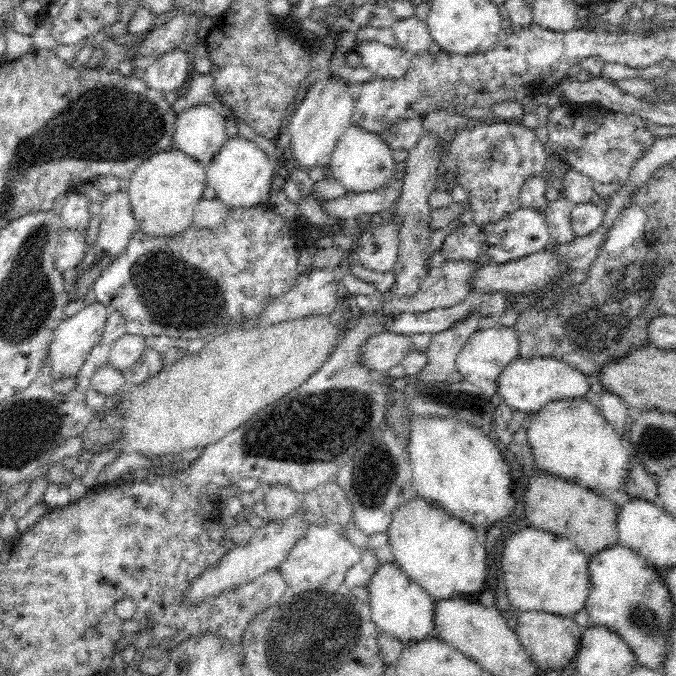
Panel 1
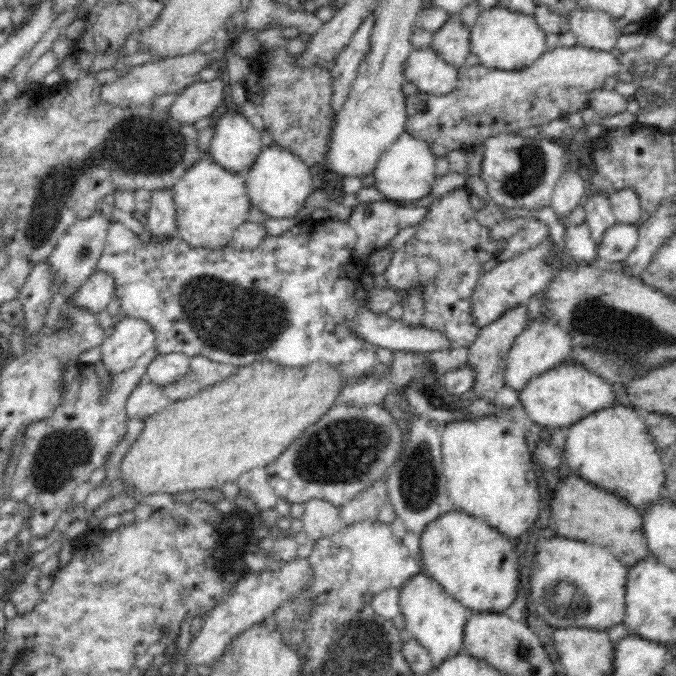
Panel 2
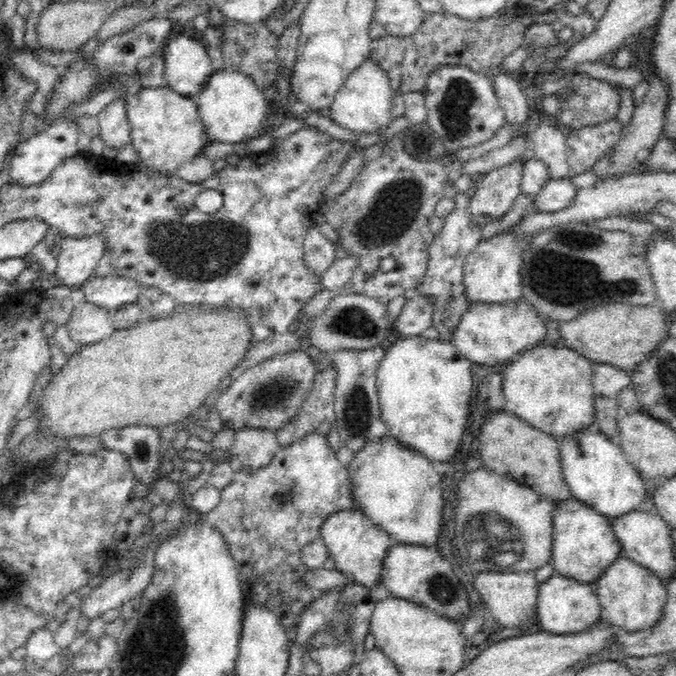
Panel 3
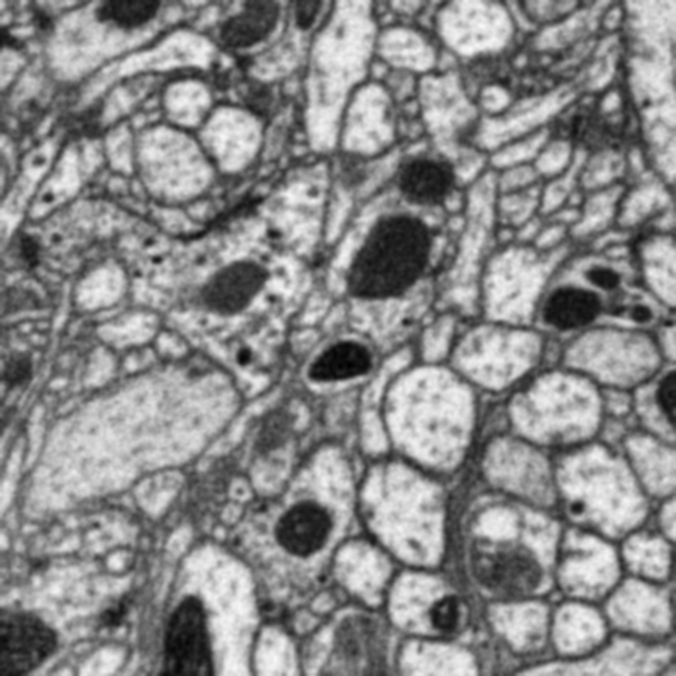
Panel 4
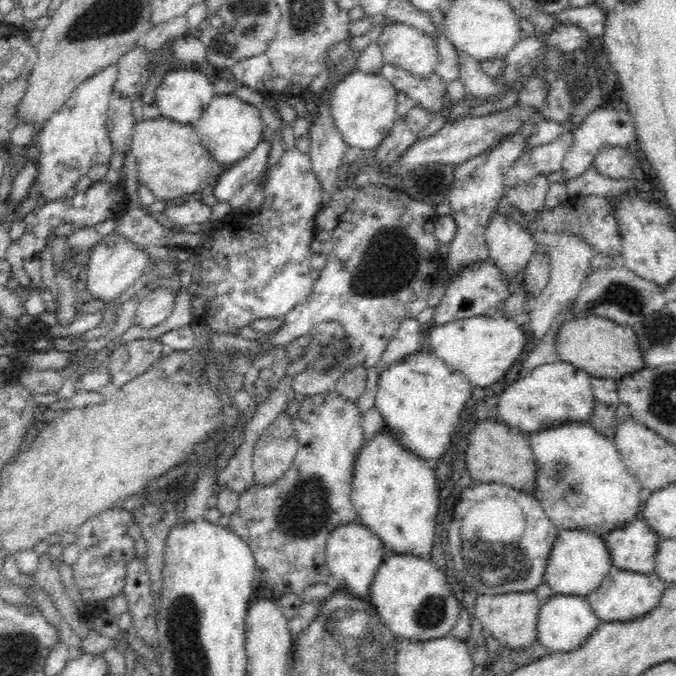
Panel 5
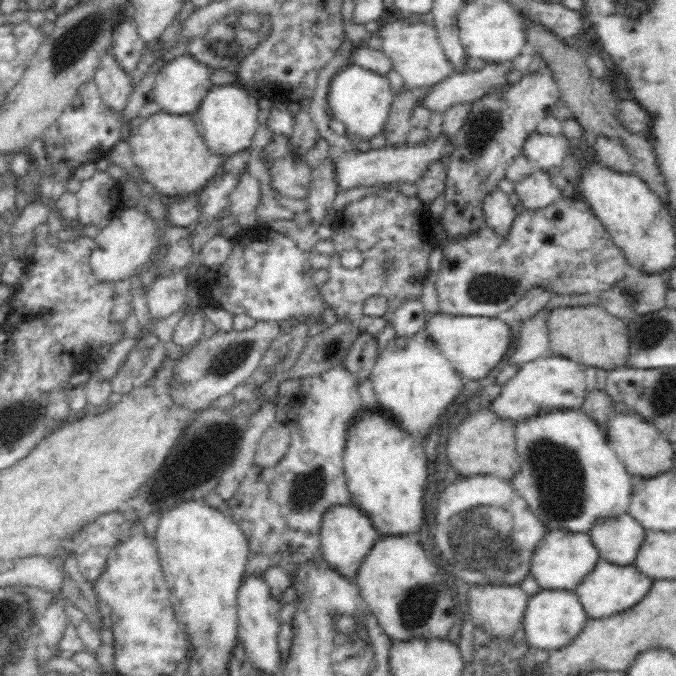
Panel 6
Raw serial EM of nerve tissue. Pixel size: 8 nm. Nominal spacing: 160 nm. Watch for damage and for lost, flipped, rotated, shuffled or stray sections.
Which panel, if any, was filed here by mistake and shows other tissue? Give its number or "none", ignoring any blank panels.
none

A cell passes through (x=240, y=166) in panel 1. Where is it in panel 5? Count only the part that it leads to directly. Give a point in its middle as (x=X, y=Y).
(x=230, y=129)

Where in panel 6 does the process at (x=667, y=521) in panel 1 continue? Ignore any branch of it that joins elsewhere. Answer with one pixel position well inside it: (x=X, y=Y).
(x=569, y=476)

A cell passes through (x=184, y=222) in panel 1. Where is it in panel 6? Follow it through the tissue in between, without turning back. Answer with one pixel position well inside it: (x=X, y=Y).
(x=167, y=151)

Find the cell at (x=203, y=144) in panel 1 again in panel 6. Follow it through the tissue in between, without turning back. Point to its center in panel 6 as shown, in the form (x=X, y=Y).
(x=183, y=82)

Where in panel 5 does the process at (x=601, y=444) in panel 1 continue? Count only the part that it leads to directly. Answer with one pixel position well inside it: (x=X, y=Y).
(x=552, y=394)

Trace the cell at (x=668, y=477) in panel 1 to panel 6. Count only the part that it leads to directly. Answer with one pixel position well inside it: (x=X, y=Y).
(x=645, y=452)

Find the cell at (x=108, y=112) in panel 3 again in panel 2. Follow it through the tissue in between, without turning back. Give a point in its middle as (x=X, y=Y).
(x=161, y=220)

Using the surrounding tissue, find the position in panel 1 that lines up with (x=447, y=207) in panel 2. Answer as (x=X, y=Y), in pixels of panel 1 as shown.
(x=405, y=186)

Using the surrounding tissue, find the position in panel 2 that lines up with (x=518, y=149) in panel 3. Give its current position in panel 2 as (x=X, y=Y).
(x=566, y=203)

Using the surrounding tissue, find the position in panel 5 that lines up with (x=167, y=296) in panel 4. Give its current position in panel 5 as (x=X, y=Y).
(x=167, y=296)

